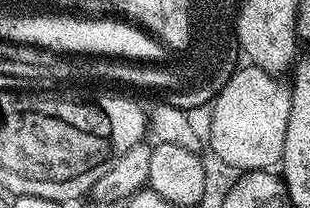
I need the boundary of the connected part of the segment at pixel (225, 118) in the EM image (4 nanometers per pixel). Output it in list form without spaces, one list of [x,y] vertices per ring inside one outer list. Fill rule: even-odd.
[[[253,66],[239,67],[236,72],[231,76],[231,80],[227,82],[227,85],[220,90],[218,97],[214,100],[212,104],[212,109],[214,109],[214,117],[210,120],[210,140],[208,136],[208,148],[210,146],[211,150],[223,160],[230,168],[242,168],[240,169],[243,173],[256,172],[259,170],[270,170],[275,167],[282,159],[282,151],[284,150],[284,134],[288,130],[288,114],[290,113],[290,91],[289,87],[281,84],[279,77],[272,72],[266,72],[263,68],[256,68]]]

